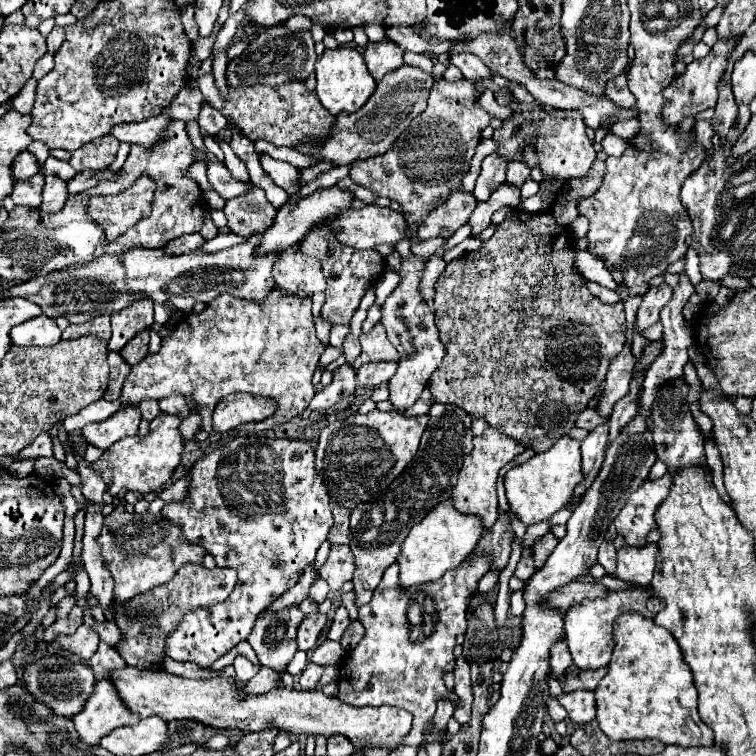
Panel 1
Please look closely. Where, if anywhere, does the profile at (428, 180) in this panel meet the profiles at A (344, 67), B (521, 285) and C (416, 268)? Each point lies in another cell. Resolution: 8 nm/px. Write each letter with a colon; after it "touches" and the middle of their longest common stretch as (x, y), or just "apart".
A: apart
B: apart
C: apart

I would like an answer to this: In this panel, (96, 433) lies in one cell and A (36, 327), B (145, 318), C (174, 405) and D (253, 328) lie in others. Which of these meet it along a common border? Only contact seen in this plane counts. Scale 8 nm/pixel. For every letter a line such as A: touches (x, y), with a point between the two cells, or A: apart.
A: apart
B: apart
C: apart
D: touches (130, 405)

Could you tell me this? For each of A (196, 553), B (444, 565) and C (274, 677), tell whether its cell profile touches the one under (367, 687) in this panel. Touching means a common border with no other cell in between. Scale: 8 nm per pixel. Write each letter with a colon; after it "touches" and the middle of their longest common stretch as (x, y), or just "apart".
A: apart
B: touches (428, 581)
C: apart

